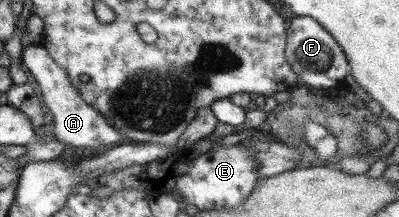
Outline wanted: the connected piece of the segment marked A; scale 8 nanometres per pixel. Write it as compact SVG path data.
M41 44L26 45L20 60L24 63L24 68L28 70L28 74L34 78L34 82L38 84L43 105L52 114L52 130L56 141L65 146L84 148L85 152L89 153L112 147L123 140L101 114L77 95L77 90L71 86L65 72L50 58Z

